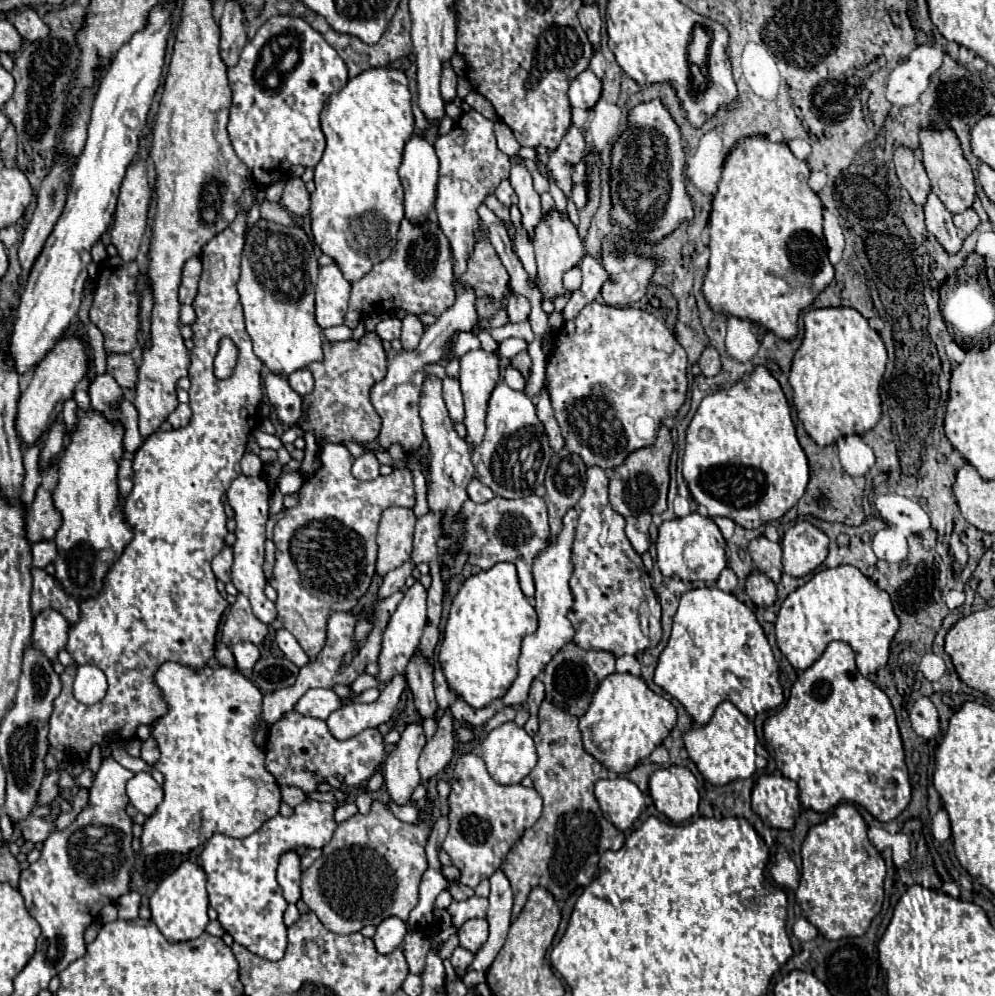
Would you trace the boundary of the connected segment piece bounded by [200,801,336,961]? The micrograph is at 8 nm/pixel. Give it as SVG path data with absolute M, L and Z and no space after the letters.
M304 801L302 805L294 807L292 817L276 815L268 819L258 829L258 833L246 839L234 839L216 833L206 843L200 855L200 863L208 875L210 905L216 909L218 921L234 937L236 943L270 961L278 961L284 957L286 925L282 921L282 915L288 903L276 881L278 859L292 847L324 847L330 843L334 831L334 805Z

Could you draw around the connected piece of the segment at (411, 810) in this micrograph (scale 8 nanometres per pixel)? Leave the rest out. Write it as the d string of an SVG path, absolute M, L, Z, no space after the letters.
M390 801L386 807L402 821L408 821L408 823L416 823L418 821L418 809L414 805L398 805L398 803Z

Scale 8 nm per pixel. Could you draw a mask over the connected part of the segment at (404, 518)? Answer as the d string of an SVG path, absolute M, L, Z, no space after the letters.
M388 507L382 513L378 527L378 561L376 571L386 575L410 559L412 533L414 533L414 511L408 507Z

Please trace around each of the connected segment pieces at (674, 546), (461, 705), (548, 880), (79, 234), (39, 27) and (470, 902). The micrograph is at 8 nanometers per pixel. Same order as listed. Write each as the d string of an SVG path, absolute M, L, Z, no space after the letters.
M690 513L672 521L664 521L658 527L656 539L656 563L664 577L678 577L682 581L706 581L714 583L726 567L726 541L718 525L710 517Z
M456 697L456 701L454 701L452 707L450 707L450 713L454 715L456 723L468 725L468 727L472 727L472 729L478 729L478 727L482 727L490 717L494 717L494 713L498 713L500 707L502 707L500 701L492 701L490 705L486 705L486 707L482 707L482 709L474 709L474 707L470 707L462 697Z
M548 701L540 705L538 717L540 729L534 735L538 763L528 777L534 781L534 789L544 799L544 811L542 817L520 835L502 861L502 871L514 891L512 919L516 919L522 911L532 887L542 885L558 901L566 899L578 885L588 885L590 877L586 875L586 869L596 865L604 851L616 851L624 845L624 833L604 819L594 797L594 783L606 777L608 771L600 761L586 753L578 719L552 707Z
M160 3L152 9L148 25L120 47L106 69L106 75L100 79L88 123L86 147L74 165L64 211L28 275L28 283L16 311L8 351L14 357L16 371L20 375L36 367L78 317L82 289L88 279L86 267L90 263L90 249L112 221L120 183L138 151L146 113L160 83L168 33L170 13L164 3Z
M22 9L14 17L14 27L26 41L38 41L48 37L48 25L38 17L34 9Z
M470 897L466 901L452 901L452 905L448 907L450 915L452 915L452 923L458 929L466 919L472 917L486 917L488 911L488 899L482 897Z

